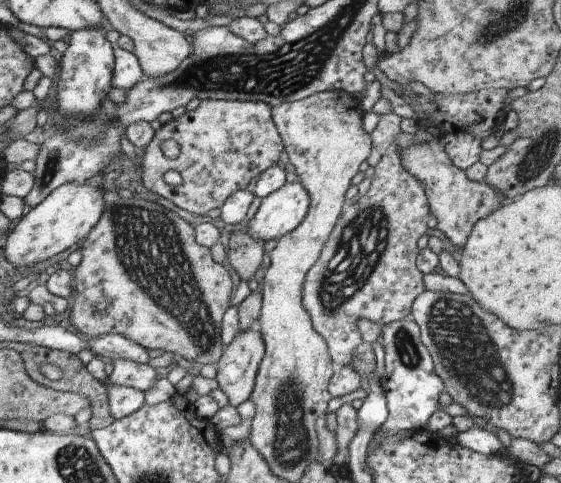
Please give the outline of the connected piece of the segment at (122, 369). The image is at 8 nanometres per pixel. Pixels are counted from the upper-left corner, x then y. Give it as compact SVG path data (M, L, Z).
M109 358L106 361L111 361L114 366L109 375L113 384L129 386L144 393L147 389L155 387L158 381L155 368L149 364L138 364L121 358Z

